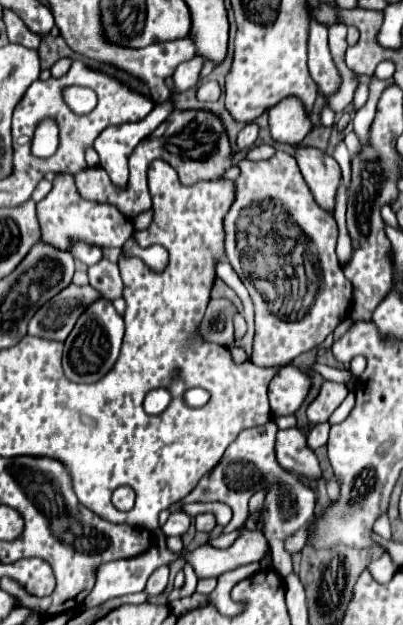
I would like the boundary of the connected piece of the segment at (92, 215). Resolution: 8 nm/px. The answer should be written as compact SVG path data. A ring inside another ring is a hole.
M57 175L55 177L51 193L37 203L37 221L39 221L39 229L41 229L41 241L47 245L53 245L53 247L59 247L59 251L69 251L71 243L75 243L75 241L97 245L101 249L103 247L123 247L123 243L135 231L131 219L125 219L117 207L113 207L109 203L97 203L97 201L83 199L73 185L73 175Z

